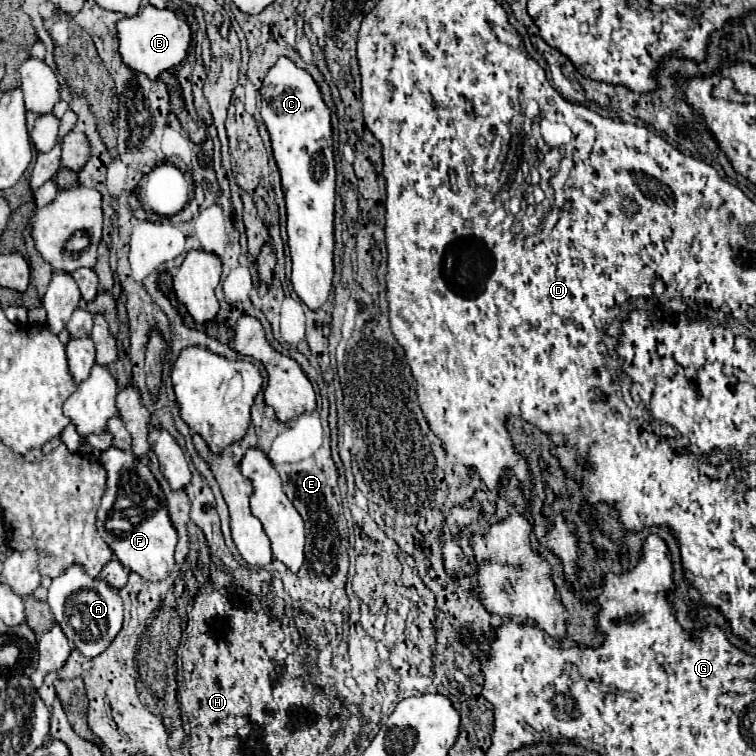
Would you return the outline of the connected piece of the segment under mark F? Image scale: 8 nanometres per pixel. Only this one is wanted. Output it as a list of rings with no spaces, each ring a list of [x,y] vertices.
[[[108,448],[102,452],[100,464],[108,472],[108,488],[98,508],[98,532],[102,540],[112,548],[116,558],[144,580],[160,582],[172,572],[174,546],[178,534],[168,518],[168,508],[160,484],[154,480],[148,464],[136,460],[132,452],[120,452]]]

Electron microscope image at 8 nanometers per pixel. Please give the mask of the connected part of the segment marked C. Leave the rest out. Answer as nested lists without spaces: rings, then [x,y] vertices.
[[[280,58],[266,74],[262,88],[260,116],[270,134],[274,160],[280,170],[286,200],[286,230],[292,256],[292,288],[298,298],[318,310],[332,288],[334,250],[334,156],[330,110],[322,100],[312,76],[292,60]]]

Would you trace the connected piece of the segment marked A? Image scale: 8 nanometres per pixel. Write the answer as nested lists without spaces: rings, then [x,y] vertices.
[[[70,566],[64,574],[52,580],[46,598],[54,622],[62,628],[64,636],[70,640],[70,648],[78,648],[84,658],[100,656],[122,628],[122,600],[118,590],[108,588],[102,580],[92,580],[84,568]]]

